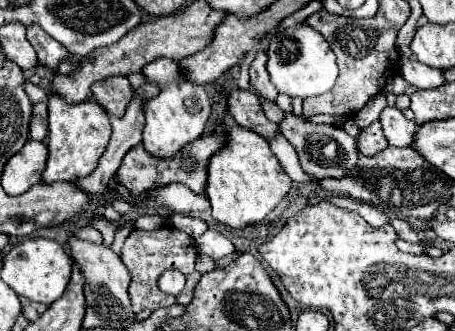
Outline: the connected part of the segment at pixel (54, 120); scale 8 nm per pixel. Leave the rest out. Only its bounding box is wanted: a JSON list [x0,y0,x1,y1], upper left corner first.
[41,94,111,184]

